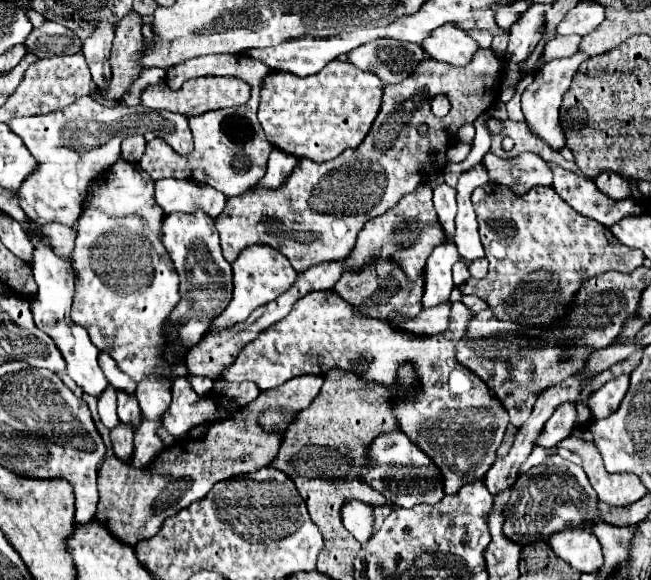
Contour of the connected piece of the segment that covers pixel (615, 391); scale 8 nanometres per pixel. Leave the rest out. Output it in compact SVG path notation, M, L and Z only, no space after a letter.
M621 374L621 376L613 378L613 380L609 380L597 392L593 392L591 398L587 400L587 406L591 406L591 410L593 410L597 420L607 418L609 414L613 414L619 408L627 388L629 388L629 376Z

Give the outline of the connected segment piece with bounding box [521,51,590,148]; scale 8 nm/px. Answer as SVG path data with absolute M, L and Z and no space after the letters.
M578 51L569 58L559 58L549 60L539 60L539 70L533 74L533 82L525 88L523 96L521 96L521 108L523 108L523 114L525 114L525 120L529 122L529 126L539 134L539 137L553 148L561 148L565 146L565 135L561 126L559 110L561 106L561 100L563 100L563 94L569 90L571 86L571 80L579 68L579 64L586 60L590 56Z

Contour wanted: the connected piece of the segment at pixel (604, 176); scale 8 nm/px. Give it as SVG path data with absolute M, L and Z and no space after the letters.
M599 172L595 184L611 200L625 200L631 196L631 182L627 176L617 176L617 172Z

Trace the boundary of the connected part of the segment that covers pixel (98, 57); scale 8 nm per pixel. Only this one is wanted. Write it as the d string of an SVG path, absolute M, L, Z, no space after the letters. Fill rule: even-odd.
M101 24L99 30L95 30L85 42L83 42L83 54L89 62L89 70L93 76L93 82L99 88L105 88L105 84L111 78L111 66L109 66L109 52L111 42L115 38L115 24Z

